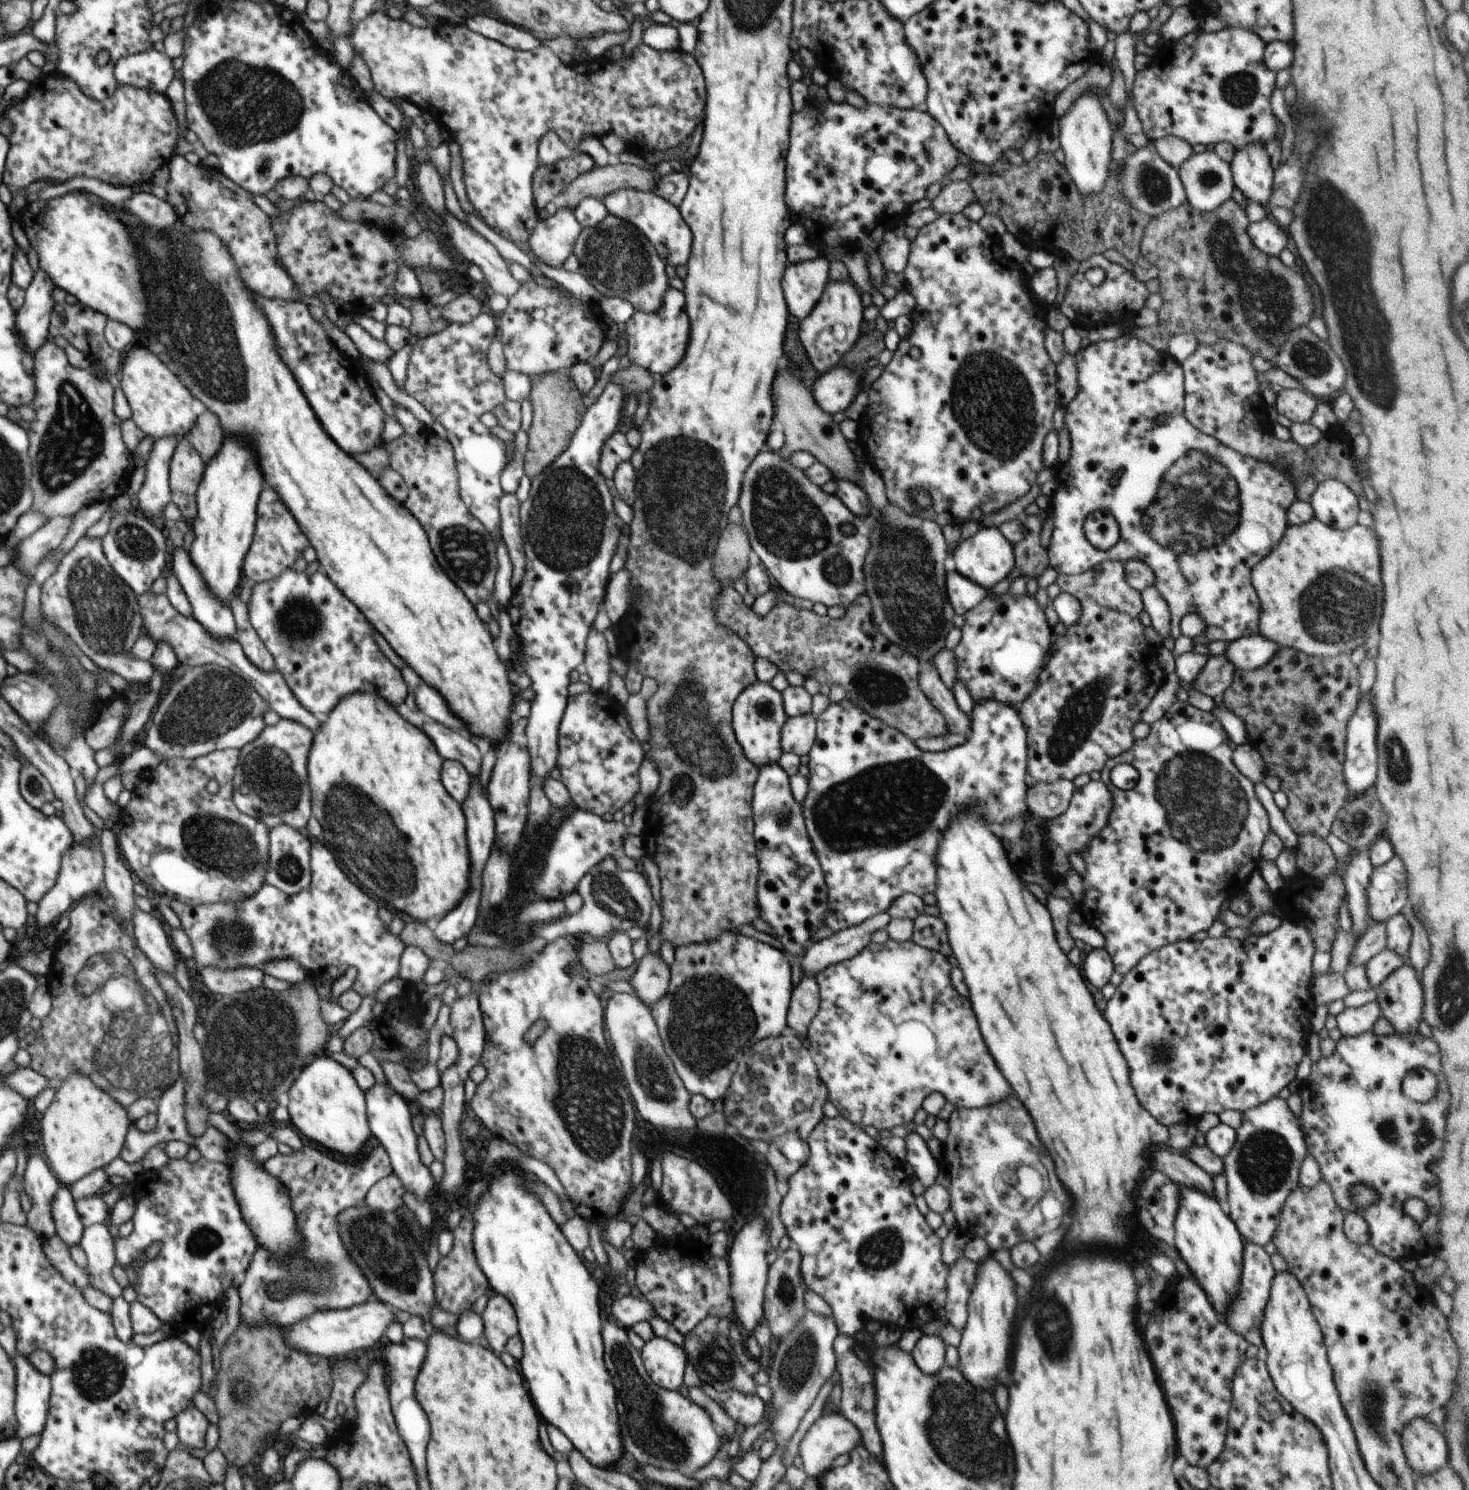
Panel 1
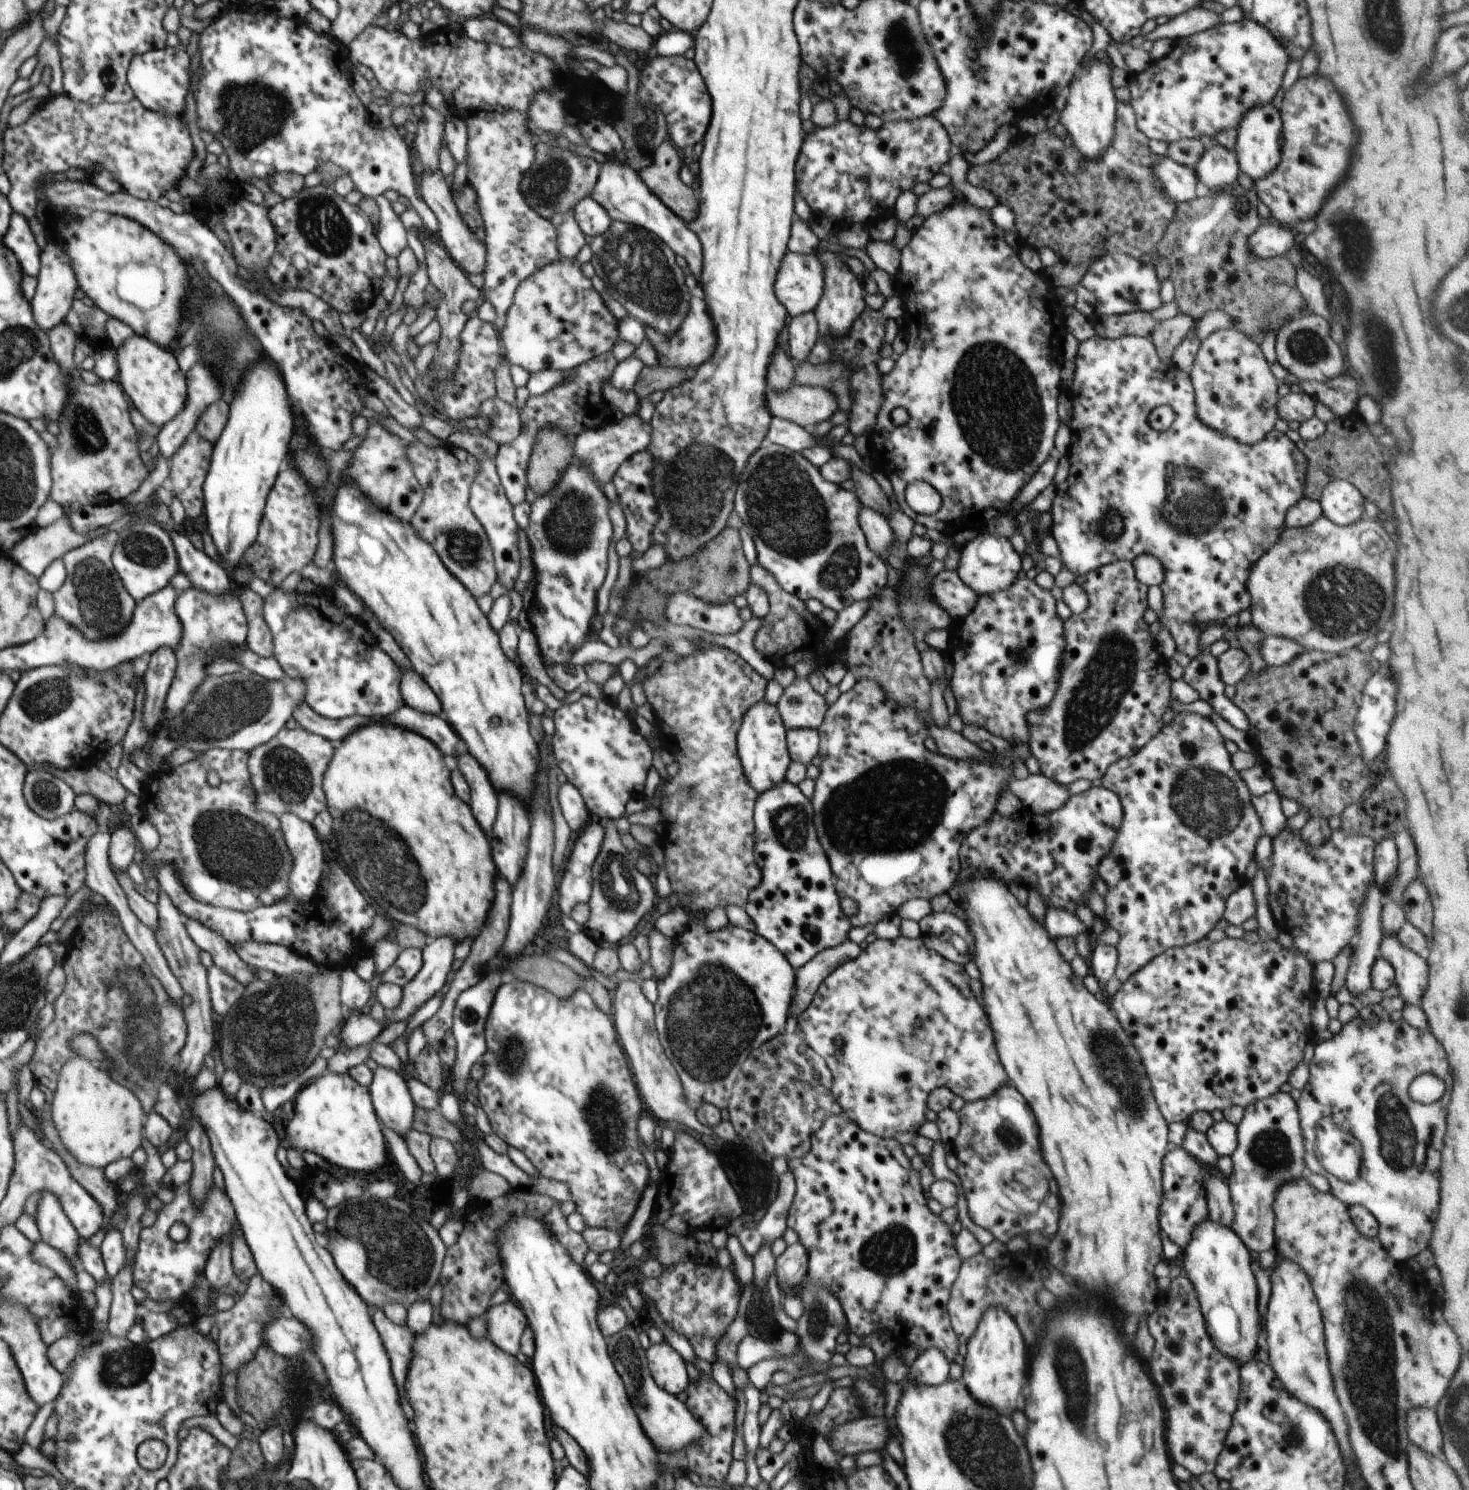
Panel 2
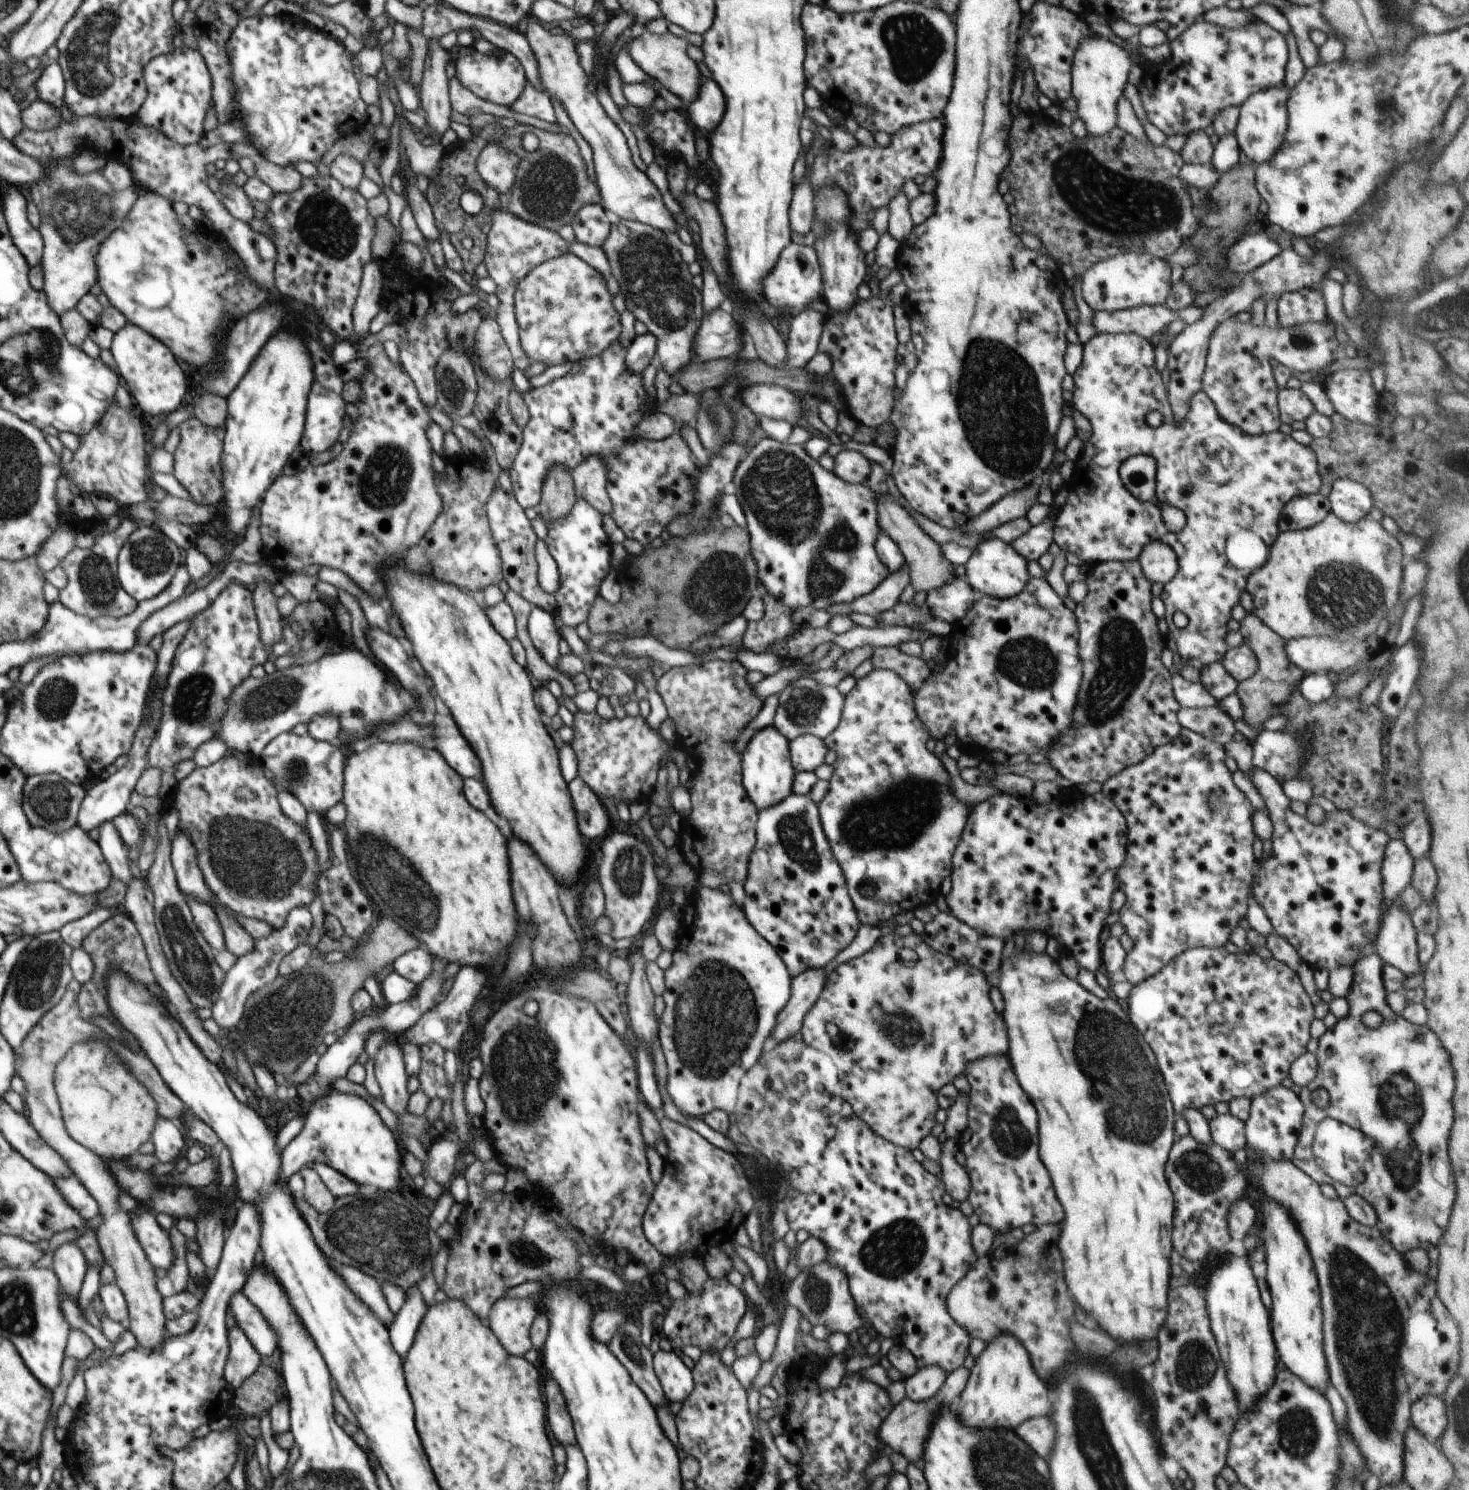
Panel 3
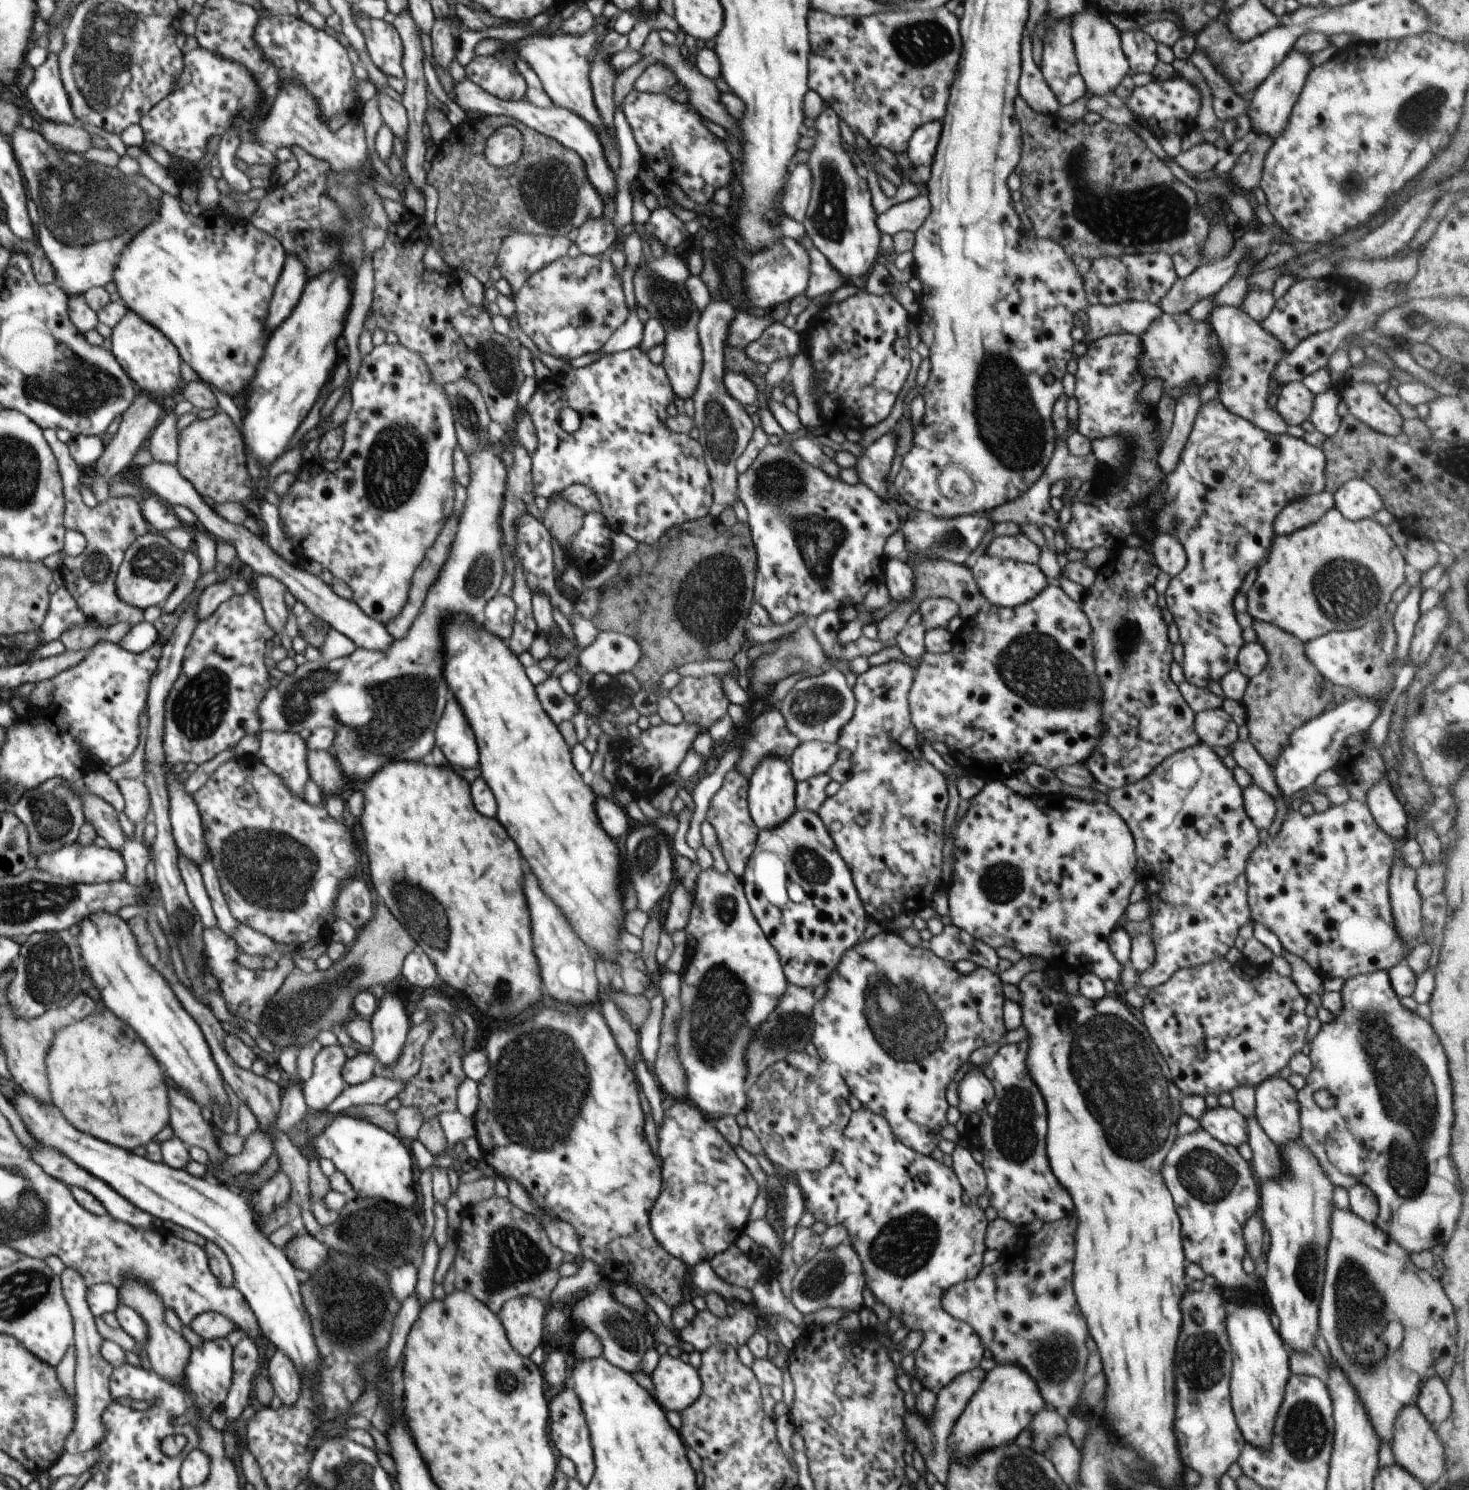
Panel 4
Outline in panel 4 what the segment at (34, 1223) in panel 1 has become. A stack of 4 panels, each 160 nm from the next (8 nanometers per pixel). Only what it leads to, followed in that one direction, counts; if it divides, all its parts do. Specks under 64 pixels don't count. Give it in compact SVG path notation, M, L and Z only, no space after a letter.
M65 1268L62 1276L65 1298L71 1305L71 1310L75 1315L76 1327L76 1366L75 1366L75 1406L76 1406L76 1426L71 1436L67 1438L65 1450L73 1455L96 1449L103 1441L107 1430L104 1428L102 1420L103 1412L111 1403L113 1398L109 1389L109 1378L113 1371L113 1366L104 1360L101 1353L101 1344L105 1341L97 1329L95 1316L90 1310L86 1300L87 1288L84 1279L72 1270Z

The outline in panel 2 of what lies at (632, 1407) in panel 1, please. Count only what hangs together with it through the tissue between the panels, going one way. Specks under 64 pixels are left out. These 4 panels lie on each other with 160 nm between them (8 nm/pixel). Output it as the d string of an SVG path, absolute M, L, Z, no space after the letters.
M626 1325L620 1332L613 1334L612 1338L608 1340L608 1352L612 1354L612 1362L624 1380L624 1386L636 1408L642 1428L648 1434L648 1438L652 1438L652 1442L656 1442L660 1456L670 1450L686 1450L691 1442L703 1435L703 1424L692 1416L688 1407L678 1400L676 1395L662 1390L656 1384L652 1378L647 1361L647 1351L641 1344L638 1330L638 1325Z

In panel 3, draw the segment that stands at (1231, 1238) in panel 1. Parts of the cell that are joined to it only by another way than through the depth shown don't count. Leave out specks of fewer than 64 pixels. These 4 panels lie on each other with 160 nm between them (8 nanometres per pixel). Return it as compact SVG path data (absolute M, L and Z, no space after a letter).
M1223 1253L1220 1259L1224 1262L1208 1278L1206 1308L1238 1408L1241 1414L1250 1413L1257 1407L1259 1398L1272 1388L1279 1356L1272 1336L1271 1317L1260 1299L1251 1260L1247 1256L1238 1257L1228 1253Z

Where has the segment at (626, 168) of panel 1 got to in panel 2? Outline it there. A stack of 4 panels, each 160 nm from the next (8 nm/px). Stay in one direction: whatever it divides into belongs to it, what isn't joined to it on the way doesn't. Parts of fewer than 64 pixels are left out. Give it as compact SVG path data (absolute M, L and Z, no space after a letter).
M668 137L659 145L657 156L654 158L653 163L650 163L644 170L640 170L639 175L641 179L649 186L649 189L668 207L676 216L680 216L684 222L692 222L692 218L696 220L698 216L698 198L696 192L686 186L680 180L679 170L681 165L684 164L685 159L682 156L681 150L673 145Z

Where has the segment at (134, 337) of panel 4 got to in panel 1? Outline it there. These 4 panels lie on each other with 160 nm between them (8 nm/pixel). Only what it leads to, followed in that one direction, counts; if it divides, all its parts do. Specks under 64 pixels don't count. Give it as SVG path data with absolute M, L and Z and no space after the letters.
M132 345L125 353L120 377L121 388L132 410L131 419L146 436L154 440L174 437L179 442L194 428L198 417L192 411L193 394L150 349Z

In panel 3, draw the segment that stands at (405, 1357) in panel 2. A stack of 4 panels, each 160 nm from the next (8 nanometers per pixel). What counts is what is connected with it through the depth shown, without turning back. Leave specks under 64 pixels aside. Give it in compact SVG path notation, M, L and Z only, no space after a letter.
M328 1257L327 1261L329 1265L342 1276L347 1285L354 1290L354 1294L360 1296L360 1298L366 1302L366 1306L368 1306L374 1314L382 1316L382 1320L384 1320L386 1324L393 1322L395 1314L387 1305L381 1287L378 1286L374 1277L366 1276L366 1274L362 1274L358 1268L342 1264L333 1258Z

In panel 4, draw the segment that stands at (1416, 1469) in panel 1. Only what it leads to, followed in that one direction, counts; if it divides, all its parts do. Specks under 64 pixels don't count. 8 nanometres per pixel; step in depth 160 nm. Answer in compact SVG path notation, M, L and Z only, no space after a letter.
M1438 1375L1427 1378L1423 1382L1417 1405L1436 1431L1437 1426L1452 1412L1452 1399L1446 1382Z

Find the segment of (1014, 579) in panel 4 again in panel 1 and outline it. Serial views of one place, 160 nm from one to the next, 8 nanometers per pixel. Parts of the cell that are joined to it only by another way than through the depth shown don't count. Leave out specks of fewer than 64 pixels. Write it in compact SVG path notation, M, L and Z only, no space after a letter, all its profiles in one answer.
M982 527L975 535L964 539L954 550L950 551L956 563L956 571L964 575L968 580L983 586L989 591L998 582L1002 582L1012 569L1015 568L1015 556L1013 545L1000 532L998 527Z

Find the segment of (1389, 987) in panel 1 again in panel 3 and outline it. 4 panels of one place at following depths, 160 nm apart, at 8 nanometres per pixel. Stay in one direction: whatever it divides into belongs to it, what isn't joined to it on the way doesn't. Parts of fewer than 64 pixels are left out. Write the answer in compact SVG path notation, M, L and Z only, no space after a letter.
M1396 899L1383 914L1376 953L1381 960L1399 968L1406 976L1422 971L1417 955L1417 930L1408 909Z

